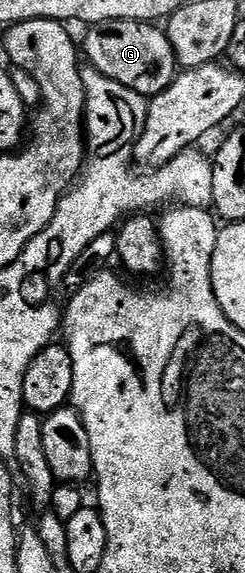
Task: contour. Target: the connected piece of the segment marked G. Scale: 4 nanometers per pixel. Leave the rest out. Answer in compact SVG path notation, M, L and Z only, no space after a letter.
M116 19L102 25L92 25L85 30L86 38L80 41L80 49L88 60L89 68L100 71L116 83L124 83L141 97L153 99L173 83L180 66L165 28L149 21Z

